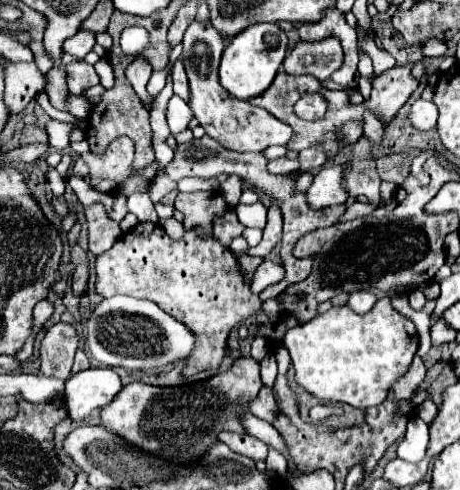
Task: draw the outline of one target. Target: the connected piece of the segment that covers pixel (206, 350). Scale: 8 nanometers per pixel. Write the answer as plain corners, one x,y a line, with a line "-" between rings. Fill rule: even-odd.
140,222
134,230
122,234
108,252
96,258
94,270
96,292
102,298
124,294
150,300
196,334
196,346
184,358
184,378
220,368
232,326
262,310
262,300
244,284
236,256
212,234
202,238
188,230
184,240
176,242
160,224

